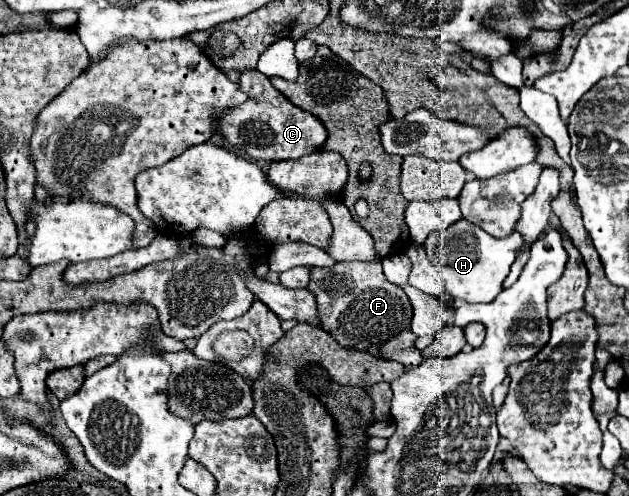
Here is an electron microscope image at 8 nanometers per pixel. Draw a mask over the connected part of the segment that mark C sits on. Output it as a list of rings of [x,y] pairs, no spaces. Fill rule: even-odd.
[[[257,69],[243,71],[239,77],[239,87],[249,99],[243,105],[221,113],[215,119],[213,129],[231,147],[239,149],[243,157],[251,161],[293,161],[323,147],[327,139],[323,123],[315,115],[289,103],[289,99],[285,99],[285,95],[271,85],[267,75],[261,75]]]

